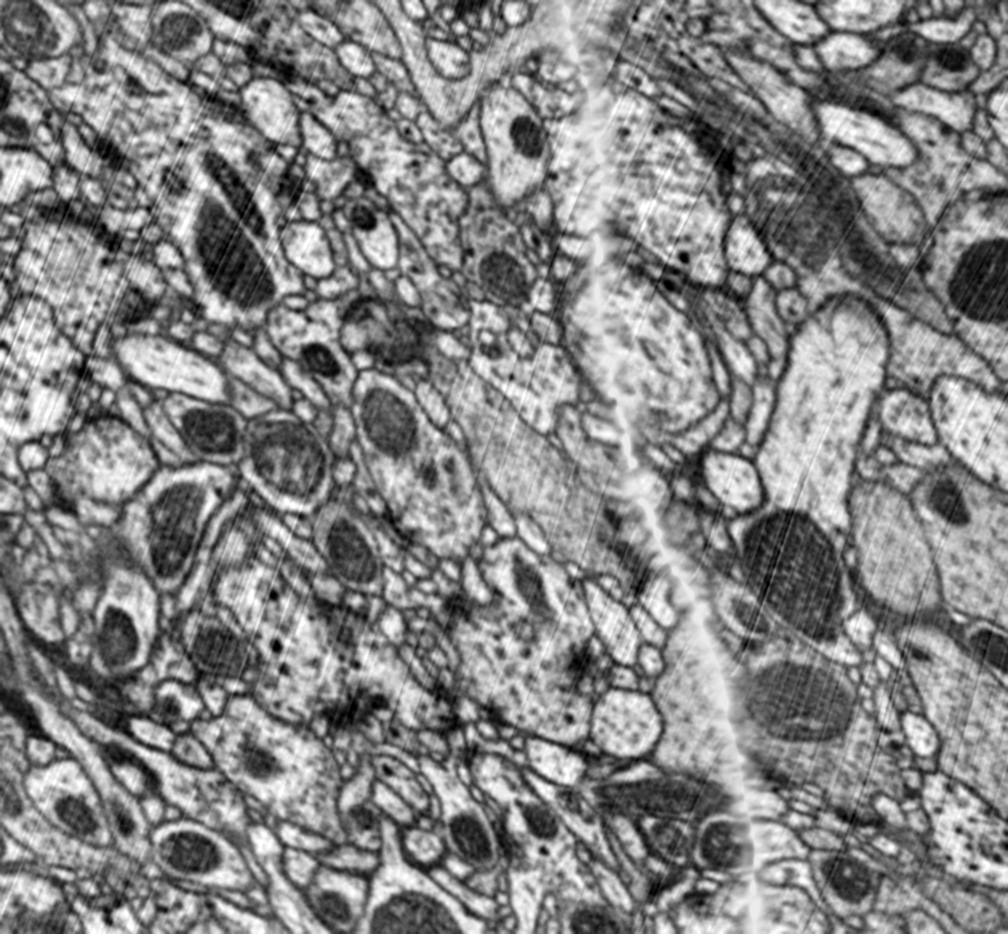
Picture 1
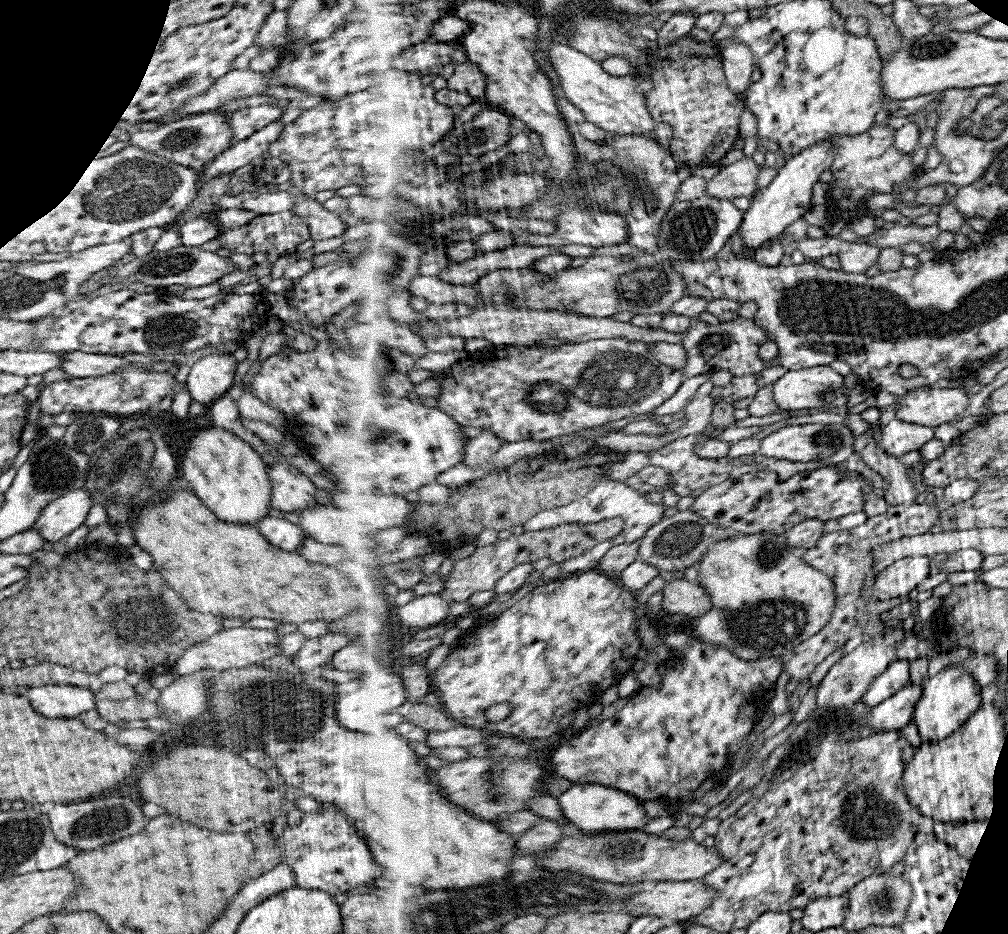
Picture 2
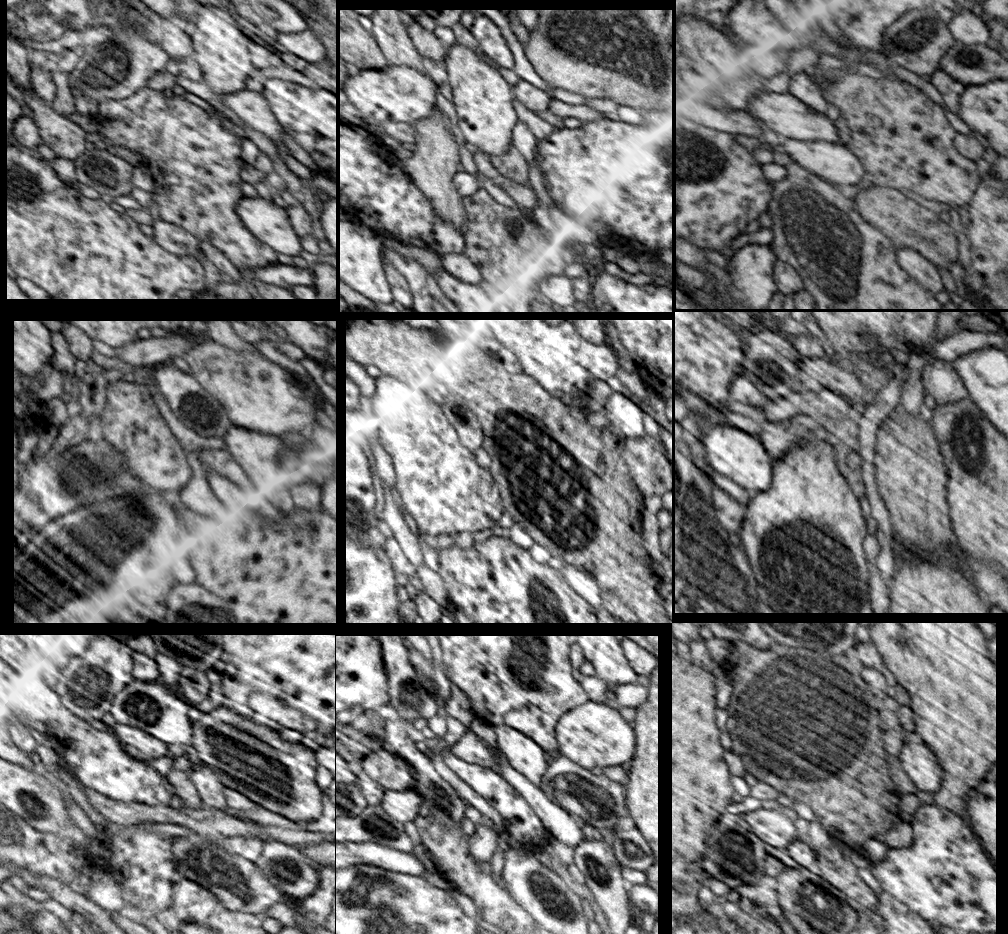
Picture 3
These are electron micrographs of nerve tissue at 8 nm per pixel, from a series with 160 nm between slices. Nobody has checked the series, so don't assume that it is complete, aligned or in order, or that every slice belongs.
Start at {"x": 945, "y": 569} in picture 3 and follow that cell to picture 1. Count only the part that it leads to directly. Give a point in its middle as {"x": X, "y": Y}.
{"x": 987, "y": 735}

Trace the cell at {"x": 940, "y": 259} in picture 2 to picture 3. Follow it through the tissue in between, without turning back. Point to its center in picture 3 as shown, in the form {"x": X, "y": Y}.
{"x": 189, "y": 150}

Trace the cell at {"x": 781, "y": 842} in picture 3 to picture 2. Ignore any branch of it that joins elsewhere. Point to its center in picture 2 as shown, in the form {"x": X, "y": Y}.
{"x": 67, "y": 513}

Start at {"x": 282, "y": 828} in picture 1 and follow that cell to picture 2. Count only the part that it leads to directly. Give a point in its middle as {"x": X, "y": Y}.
{"x": 231, "y": 158}

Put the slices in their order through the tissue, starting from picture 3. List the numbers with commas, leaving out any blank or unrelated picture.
3, 1, 2

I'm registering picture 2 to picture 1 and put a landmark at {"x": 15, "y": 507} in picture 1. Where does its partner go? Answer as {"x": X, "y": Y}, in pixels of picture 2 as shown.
{"x": 705, "y": 26}

